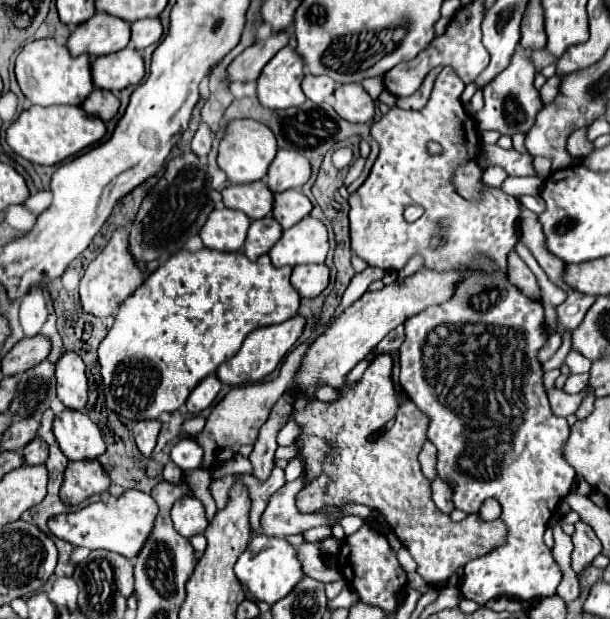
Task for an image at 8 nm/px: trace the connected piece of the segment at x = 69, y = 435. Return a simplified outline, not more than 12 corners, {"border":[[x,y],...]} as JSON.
{"border":[[65,408],[53,432],[69,460],[97,460],[107,450],[85,412]]}

